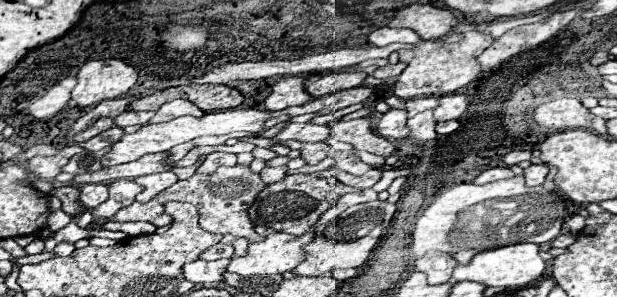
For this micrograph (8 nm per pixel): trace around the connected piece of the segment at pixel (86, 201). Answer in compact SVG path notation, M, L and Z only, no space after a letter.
M89 183L89 185L81 185L79 189L81 189L81 203L87 209L101 205L109 197L109 189L105 183Z

